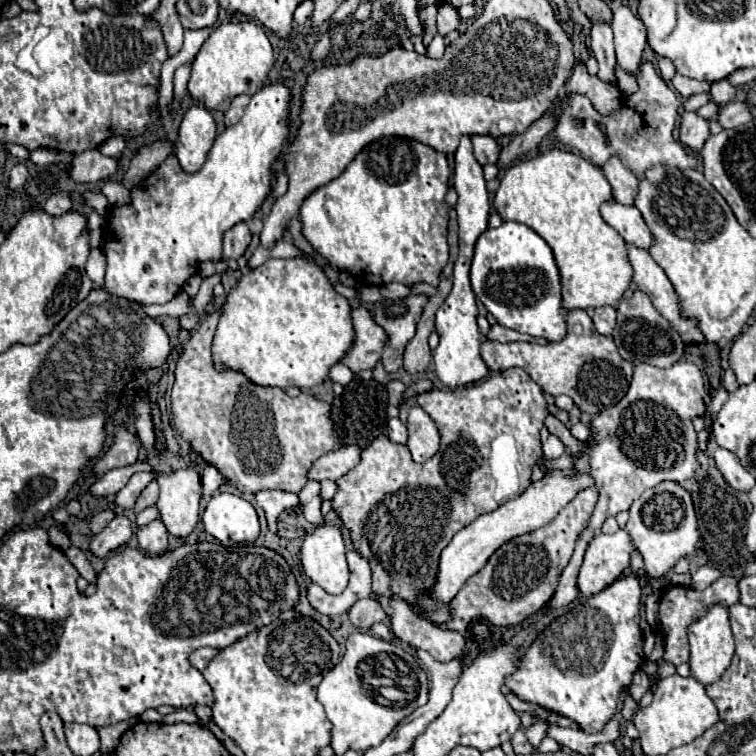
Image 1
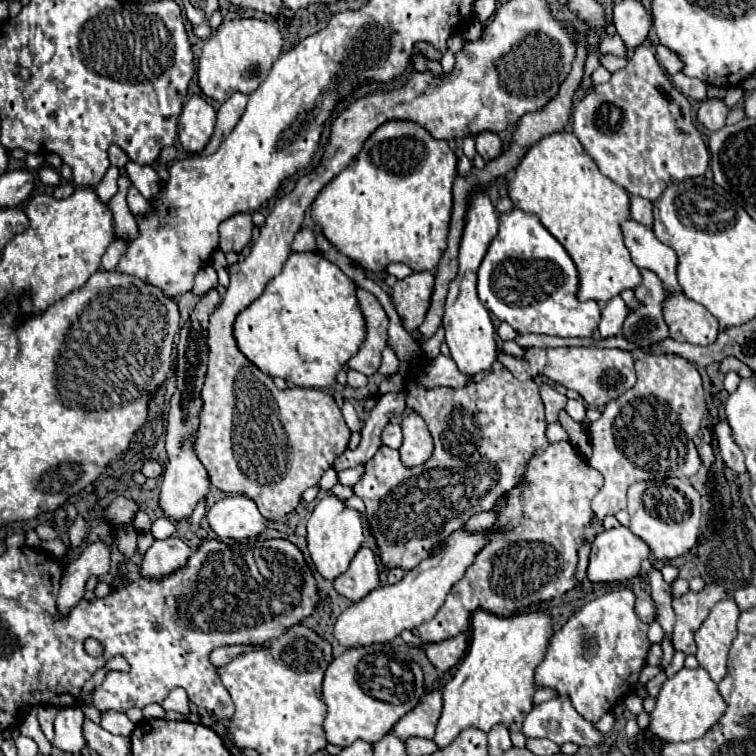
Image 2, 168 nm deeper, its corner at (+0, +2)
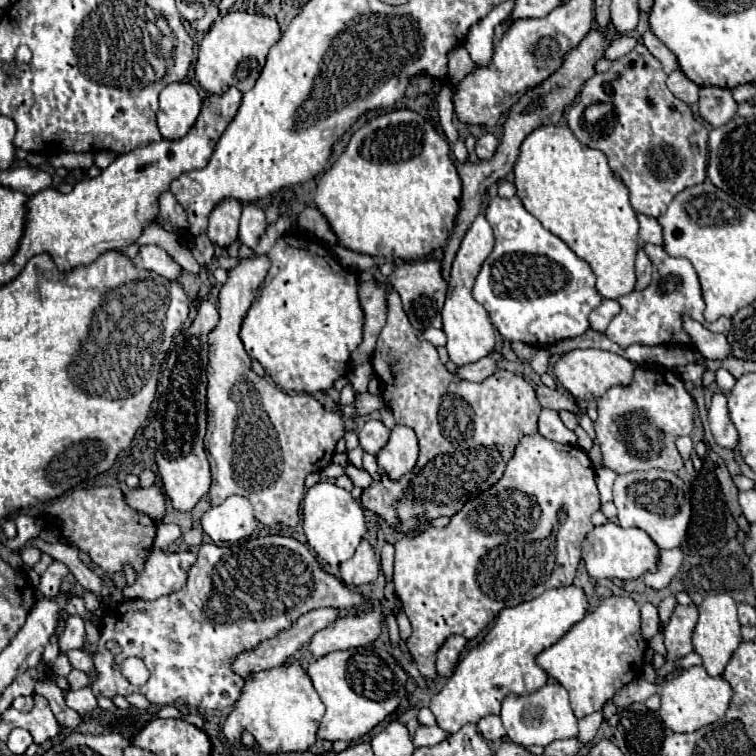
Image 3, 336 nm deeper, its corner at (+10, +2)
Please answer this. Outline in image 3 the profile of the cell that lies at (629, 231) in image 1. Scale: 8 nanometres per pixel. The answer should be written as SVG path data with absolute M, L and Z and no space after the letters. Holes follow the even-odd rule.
M645 244L645 252L653 262L653 280L645 290L637 290L619 297L621 312L611 320L609 328L605 330L607 338L613 340L617 346L627 348L631 344L643 346L691 346L693 342L689 334L683 330L683 318L689 316L713 332L727 334L729 326L733 324L731 318L719 318L717 322L707 322L703 318L705 302L701 296L701 286L695 268L685 258L669 256L661 246Z

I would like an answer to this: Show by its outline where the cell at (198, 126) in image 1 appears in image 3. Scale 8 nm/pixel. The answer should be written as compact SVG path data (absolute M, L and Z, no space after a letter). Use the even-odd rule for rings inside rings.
M173 82L159 94L157 124L167 140L183 138L195 124L201 110L201 96L189 82Z

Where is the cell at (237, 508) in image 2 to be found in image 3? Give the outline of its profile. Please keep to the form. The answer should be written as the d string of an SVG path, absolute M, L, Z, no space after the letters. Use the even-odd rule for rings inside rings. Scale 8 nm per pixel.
M229 496L223 504L209 508L201 524L215 544L249 538L259 526L251 502L241 496Z

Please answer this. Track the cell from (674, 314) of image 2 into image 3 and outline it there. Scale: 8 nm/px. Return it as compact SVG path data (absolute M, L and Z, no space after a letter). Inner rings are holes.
M685 318L683 326L687 330L687 334L691 336L691 340L695 342L697 350L703 354L703 358L707 360L725 360L731 356L731 346L727 342L727 338L723 334L715 334L709 332L703 324Z

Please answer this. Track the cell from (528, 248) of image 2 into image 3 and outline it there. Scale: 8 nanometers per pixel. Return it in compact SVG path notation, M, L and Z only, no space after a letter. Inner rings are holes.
M493 196L485 210L485 218L495 232L495 248L475 280L473 298L489 312L491 322L499 334L511 342L525 342L535 348L547 348L559 340L575 338L589 330L587 316L603 300L595 288L595 274L589 264L577 258L577 254L573 254L573 250L559 236L545 230L543 224L525 210L523 202L517 196Z

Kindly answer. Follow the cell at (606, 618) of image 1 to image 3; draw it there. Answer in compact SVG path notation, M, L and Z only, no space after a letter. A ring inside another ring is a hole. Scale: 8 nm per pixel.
M611 596L577 622L557 644L537 656L537 664L549 672L567 692L577 718L601 710L615 690L633 682L645 662L647 640L641 636L639 606L629 596Z

